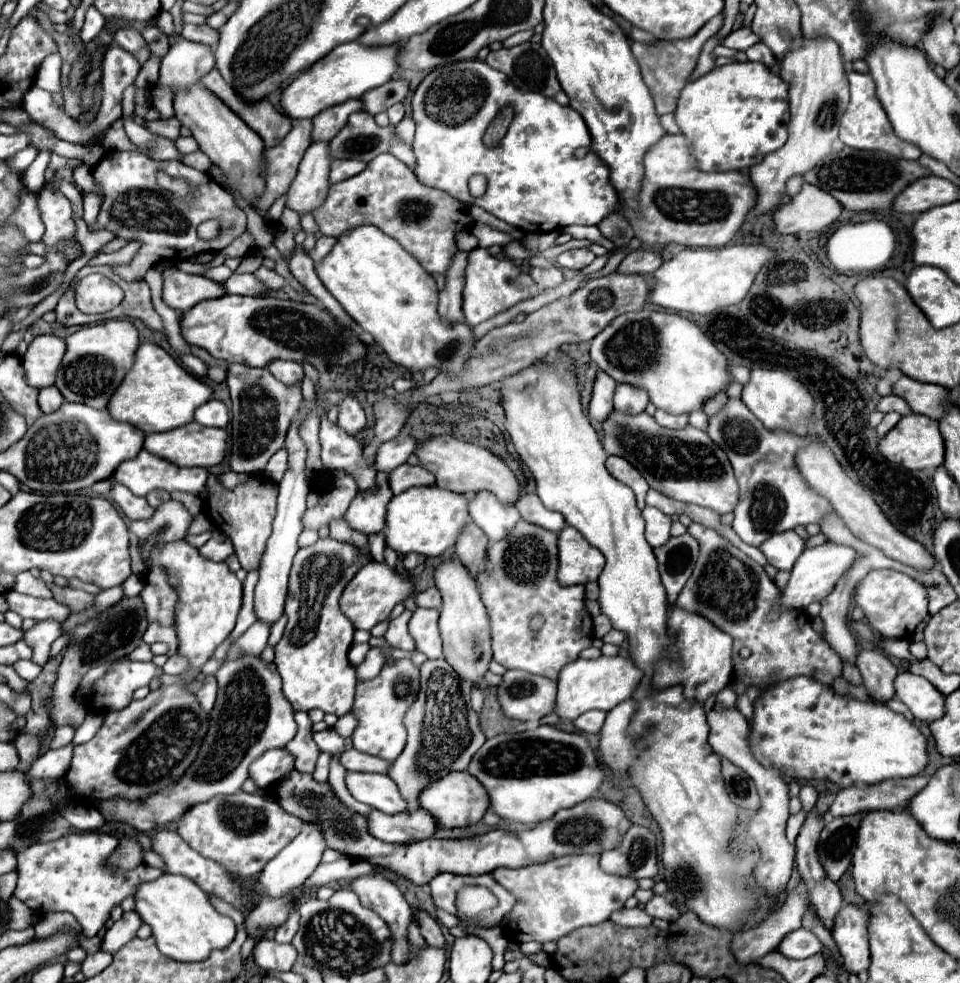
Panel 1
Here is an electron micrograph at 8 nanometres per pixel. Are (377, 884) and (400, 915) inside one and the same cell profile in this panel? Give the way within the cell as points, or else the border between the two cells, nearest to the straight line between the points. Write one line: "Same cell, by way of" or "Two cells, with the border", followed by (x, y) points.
Same cell, by way of (403, 913)

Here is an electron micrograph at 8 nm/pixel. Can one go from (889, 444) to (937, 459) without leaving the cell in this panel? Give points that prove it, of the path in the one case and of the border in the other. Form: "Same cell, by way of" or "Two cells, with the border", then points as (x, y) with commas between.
Same cell, by way of (932, 444)

